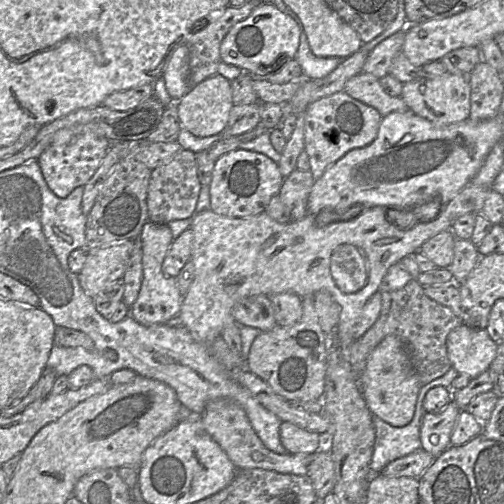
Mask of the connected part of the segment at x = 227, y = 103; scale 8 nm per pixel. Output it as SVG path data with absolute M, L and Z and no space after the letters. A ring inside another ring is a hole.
M216 73L199 84L191 86L190 90L176 102L180 130L187 130L197 137L219 135L227 125L233 106L231 82Z

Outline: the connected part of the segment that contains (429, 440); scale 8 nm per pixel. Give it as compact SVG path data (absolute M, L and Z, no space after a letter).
M452 401L437 413L425 412L420 427L421 449L438 456L450 445L450 438L461 409Z

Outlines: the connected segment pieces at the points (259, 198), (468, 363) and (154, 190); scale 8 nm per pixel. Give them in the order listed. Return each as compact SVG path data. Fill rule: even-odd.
M241 148L230 151L215 162L209 185L210 209L219 215L233 218L263 213L272 197L279 194L284 179L278 163L264 154Z
M465 324L448 334L446 346L452 368L471 379L489 369L497 351L497 344L485 329L474 329Z
M180 149L172 159L152 170L147 196L149 221L168 224L174 220L192 219L201 186L197 172L196 154L190 150Z

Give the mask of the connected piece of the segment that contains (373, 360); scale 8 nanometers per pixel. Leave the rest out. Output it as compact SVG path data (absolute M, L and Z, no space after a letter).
M388 335L373 349L359 375L359 383L362 396L373 416L394 427L403 427L412 420L421 383L409 351L400 338Z

